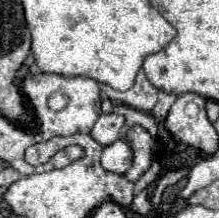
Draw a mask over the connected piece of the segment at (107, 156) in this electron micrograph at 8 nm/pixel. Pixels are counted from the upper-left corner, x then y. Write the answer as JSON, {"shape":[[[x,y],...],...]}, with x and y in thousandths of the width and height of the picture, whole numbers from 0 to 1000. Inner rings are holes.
{"shape":[[[534,642],[534,651],[498,661],[470,688],[461,761],[516,798],[571,798],[580,761],[598,761],[598,688],[580,688],[580,651]]]}

